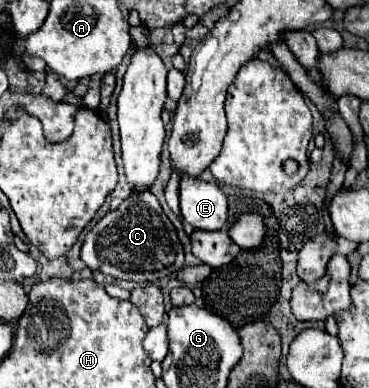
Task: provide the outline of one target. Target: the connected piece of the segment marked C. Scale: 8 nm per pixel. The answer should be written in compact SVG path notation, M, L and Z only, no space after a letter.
M133 190L133 194L123 200L117 210L107 212L87 232L81 252L91 270L99 268L99 258L117 258L117 278L133 280L137 284L167 278L183 266L183 246L175 228L149 190Z

